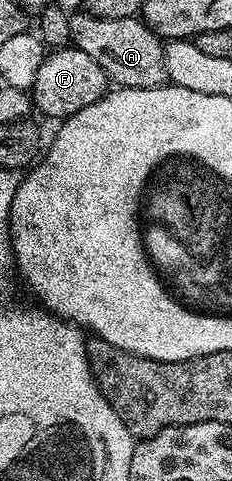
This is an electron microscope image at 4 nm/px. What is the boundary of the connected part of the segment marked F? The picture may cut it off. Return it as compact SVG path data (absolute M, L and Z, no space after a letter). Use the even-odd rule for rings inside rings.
M66 45L44 54L43 64L41 69L37 69L35 78L33 107L54 121L62 121L73 113L81 113L85 105L93 105L93 101L102 99L108 90L109 80L101 65L97 65L97 61L80 47Z

